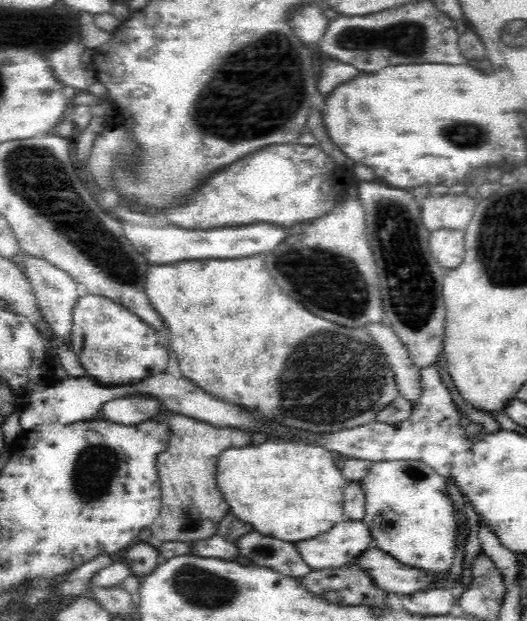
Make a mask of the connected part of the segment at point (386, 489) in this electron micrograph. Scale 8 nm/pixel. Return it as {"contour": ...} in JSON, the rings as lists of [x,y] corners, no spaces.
{"contour":[[[387,460],[372,463],[368,474],[361,480],[364,489],[366,511],[363,523],[370,529],[373,546],[390,554],[396,560],[431,572],[435,576],[444,576],[452,568],[456,554],[456,517],[453,501],[446,491],[446,479],[432,466],[415,460]]]}

